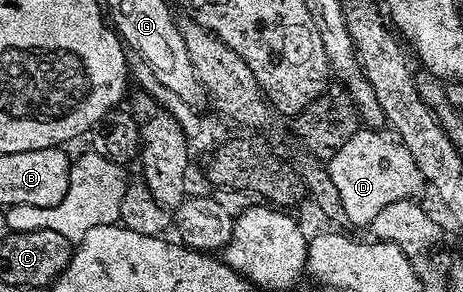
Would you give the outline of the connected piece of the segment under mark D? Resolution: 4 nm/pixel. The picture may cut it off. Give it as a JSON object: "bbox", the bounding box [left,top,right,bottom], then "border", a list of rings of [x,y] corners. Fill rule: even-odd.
{"bbox":[326,128,424,228],"border":[[[360,128],[326,166],[340,194],[345,221],[362,228],[367,227],[392,202],[413,199],[424,188],[422,175],[411,152],[400,142],[380,135],[373,129]]]}

